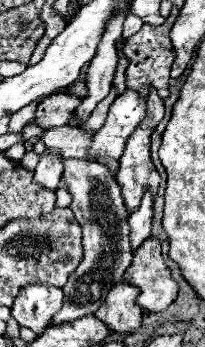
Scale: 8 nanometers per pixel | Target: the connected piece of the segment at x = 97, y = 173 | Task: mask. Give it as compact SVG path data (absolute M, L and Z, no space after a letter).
M64 158L64 182L74 196L72 212L82 226L82 246L84 260L70 274L64 290L64 304L54 314L52 326L66 324L88 316L88 312L96 312L96 306L104 302L108 290L124 280L126 268L132 264L132 248L130 248L130 228L128 228L128 210L120 196L118 182L108 174L108 168L90 160L66 160Z

